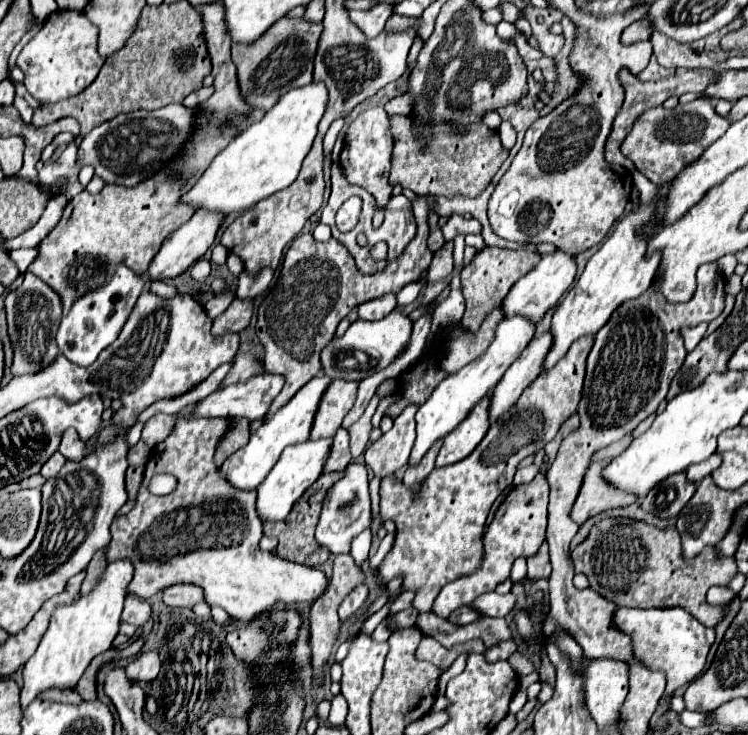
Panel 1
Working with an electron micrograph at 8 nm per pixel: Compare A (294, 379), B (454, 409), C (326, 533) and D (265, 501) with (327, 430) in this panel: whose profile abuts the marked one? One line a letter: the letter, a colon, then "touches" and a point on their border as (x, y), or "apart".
A: apart
B: apart
C: apart
D: touches (320, 438)

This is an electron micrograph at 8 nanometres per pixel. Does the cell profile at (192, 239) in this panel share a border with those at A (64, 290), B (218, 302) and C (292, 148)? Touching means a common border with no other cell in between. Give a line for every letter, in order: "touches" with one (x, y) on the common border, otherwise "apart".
A: touches (165, 239)
B: apart
C: touches (211, 212)

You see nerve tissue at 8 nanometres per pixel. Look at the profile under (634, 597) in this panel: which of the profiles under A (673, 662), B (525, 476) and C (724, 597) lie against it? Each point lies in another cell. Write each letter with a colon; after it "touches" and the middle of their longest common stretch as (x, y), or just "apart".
A: touches (667, 607)
B: apart
C: touches (706, 598)

